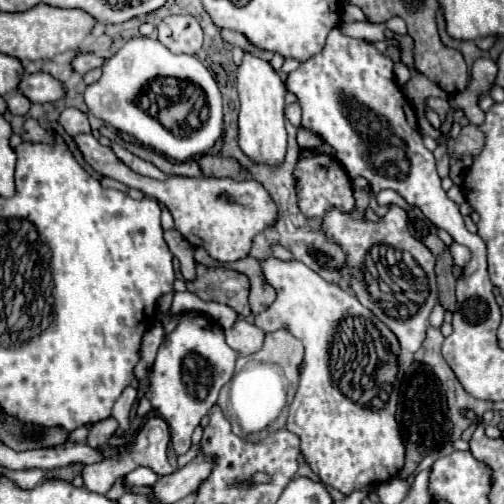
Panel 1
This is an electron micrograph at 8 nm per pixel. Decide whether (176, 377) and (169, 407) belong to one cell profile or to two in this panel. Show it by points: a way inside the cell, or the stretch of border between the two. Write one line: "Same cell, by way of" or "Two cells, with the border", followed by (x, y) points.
Same cell, by way of (170, 392)

